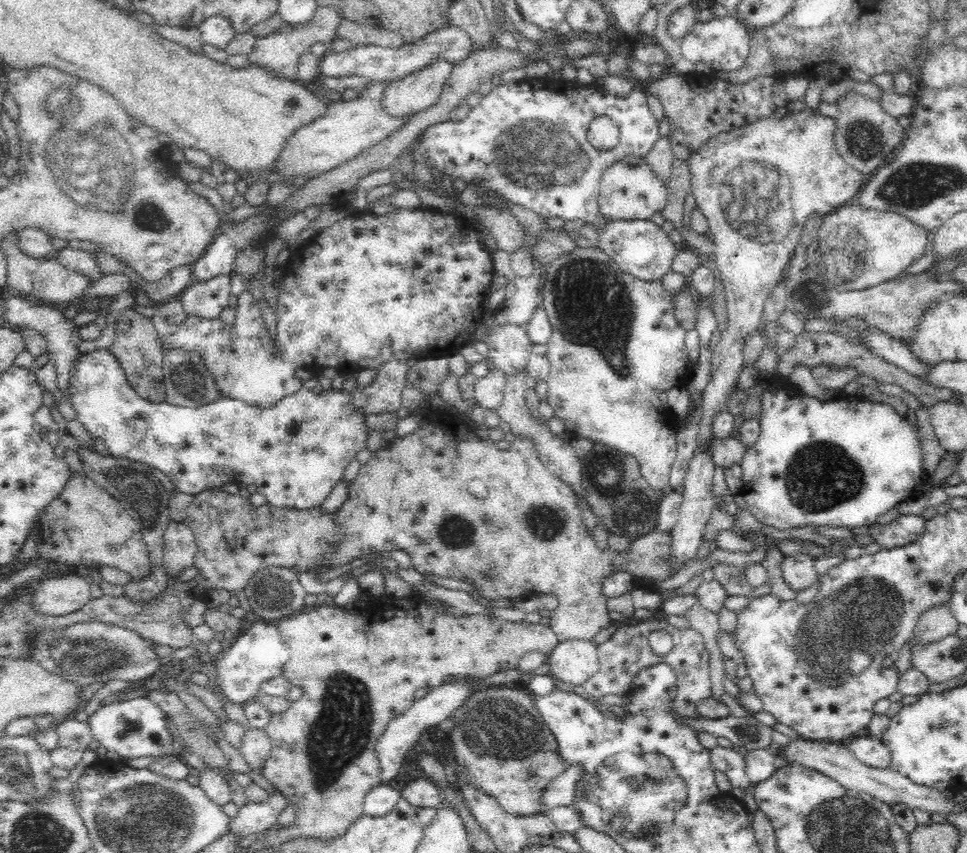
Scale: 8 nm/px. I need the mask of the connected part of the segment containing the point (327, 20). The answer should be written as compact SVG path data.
M319 6L308 25L294 28L292 25L284 23L280 31L258 37L252 53L248 55L248 63L250 63L250 66L275 70L279 77L294 81L297 77L300 57L310 53L314 44L324 44L338 38L336 32L343 18L343 13L338 8Z

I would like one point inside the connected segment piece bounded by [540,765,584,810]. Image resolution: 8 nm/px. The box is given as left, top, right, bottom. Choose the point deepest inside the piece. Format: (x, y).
(561, 791)

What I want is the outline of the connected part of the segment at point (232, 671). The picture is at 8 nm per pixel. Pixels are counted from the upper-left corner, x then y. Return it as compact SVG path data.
M265 620L256 621L248 630L236 637L218 662L209 667L207 672L210 680L216 681L213 689L219 690L221 696L225 696L236 705L245 704L262 693L259 686L263 682L282 674L283 666L288 662L289 653L289 646L280 635L275 623Z

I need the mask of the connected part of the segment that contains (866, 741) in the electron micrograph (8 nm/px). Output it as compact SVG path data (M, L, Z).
M864 732L856 735L856 738L850 742L849 749L860 762L872 768L890 768L891 751L889 748L880 740L868 738Z

